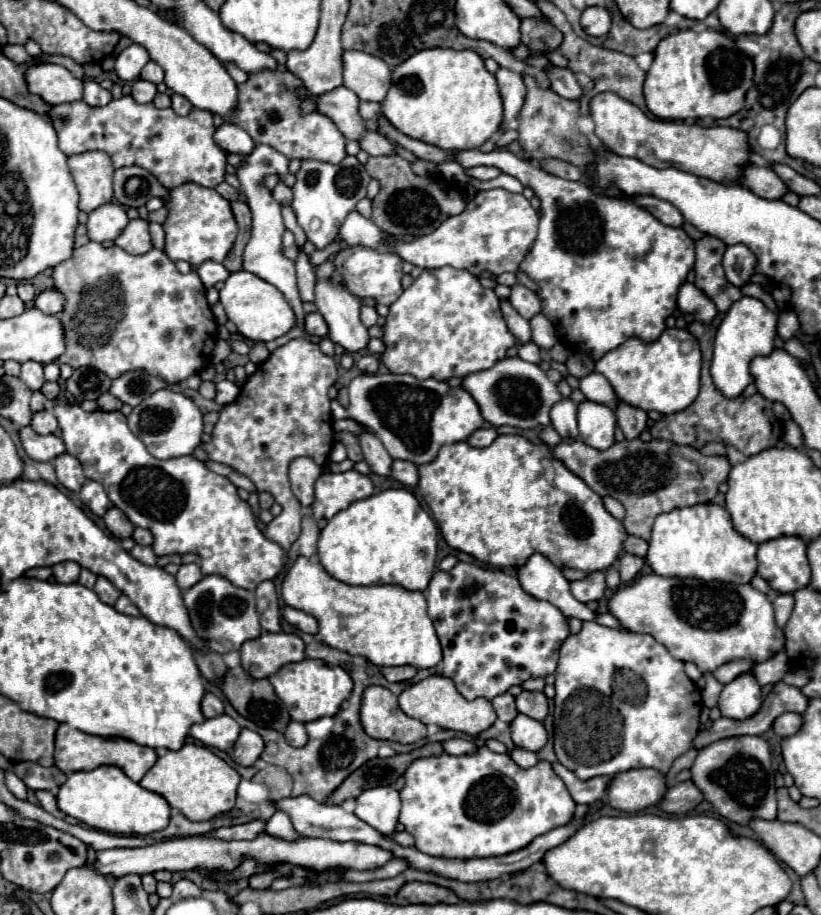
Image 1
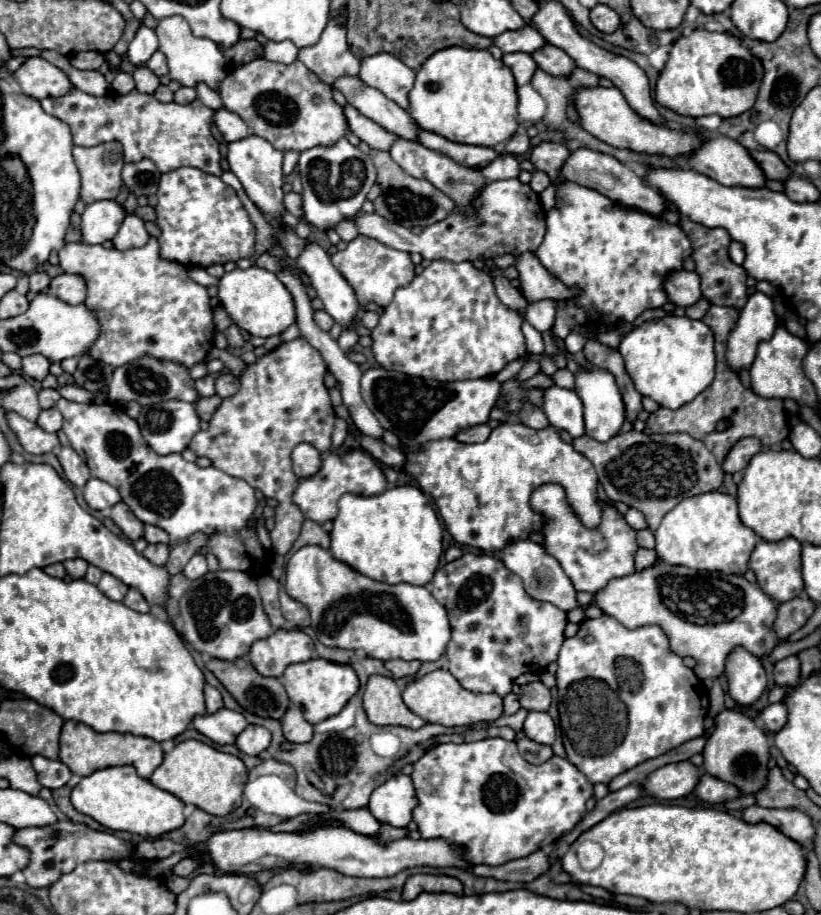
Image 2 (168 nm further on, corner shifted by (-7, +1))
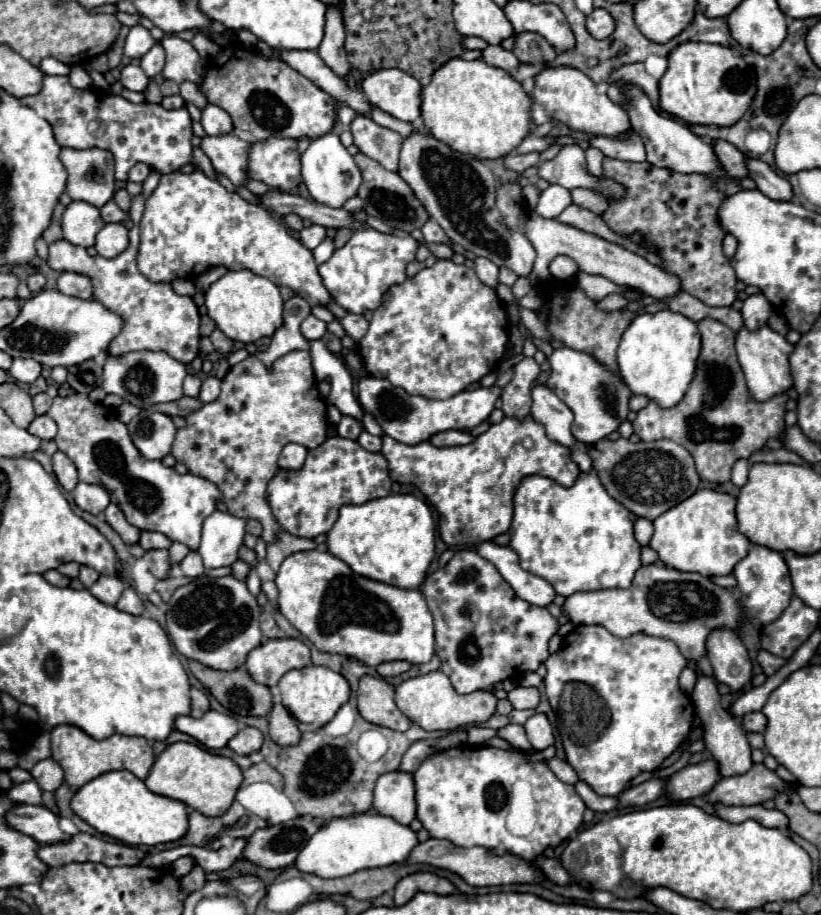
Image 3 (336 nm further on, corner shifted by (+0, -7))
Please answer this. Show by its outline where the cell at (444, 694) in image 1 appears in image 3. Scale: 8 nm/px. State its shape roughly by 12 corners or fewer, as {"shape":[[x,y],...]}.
{"shape":[[441,672],[409,678],[395,704],[425,730],[455,730],[495,714],[489,690],[457,694]]}

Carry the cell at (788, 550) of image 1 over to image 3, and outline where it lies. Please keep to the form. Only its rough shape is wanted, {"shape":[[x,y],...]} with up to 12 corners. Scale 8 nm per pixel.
{"shape":[[751,546],[733,568],[739,600],[761,626],[793,598],[787,564]]}

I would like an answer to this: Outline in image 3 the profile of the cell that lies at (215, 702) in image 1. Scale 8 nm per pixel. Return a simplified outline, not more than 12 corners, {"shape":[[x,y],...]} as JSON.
{"shape":[[191,688],[191,716],[201,718],[209,710],[209,698]]}

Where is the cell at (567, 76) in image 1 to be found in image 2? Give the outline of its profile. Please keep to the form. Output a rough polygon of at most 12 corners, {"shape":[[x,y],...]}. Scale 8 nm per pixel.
{"shape":[[546,44],[534,52],[538,68],[552,76],[568,76],[574,60]]}

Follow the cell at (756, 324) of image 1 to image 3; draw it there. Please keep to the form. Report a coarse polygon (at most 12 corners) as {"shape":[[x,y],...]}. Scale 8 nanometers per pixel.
{"shape":[[753,294],[741,310],[751,330],[769,320],[773,306],[763,294]]}

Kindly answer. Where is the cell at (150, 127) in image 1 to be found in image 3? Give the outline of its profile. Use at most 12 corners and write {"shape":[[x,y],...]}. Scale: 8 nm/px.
{"shape":[[43,78],[21,98],[59,146],[103,148],[115,180],[191,158],[185,108],[133,104]]}

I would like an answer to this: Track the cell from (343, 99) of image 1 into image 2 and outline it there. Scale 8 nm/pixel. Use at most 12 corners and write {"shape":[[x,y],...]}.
{"shape":[[352,104],[344,106],[350,130],[370,148],[388,150],[396,136]]}

